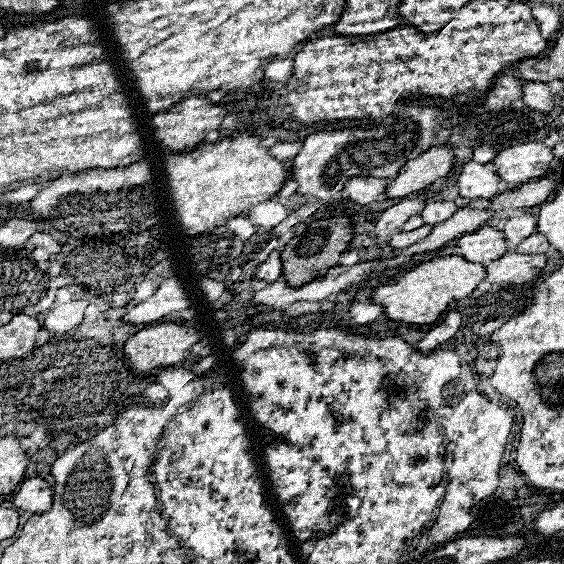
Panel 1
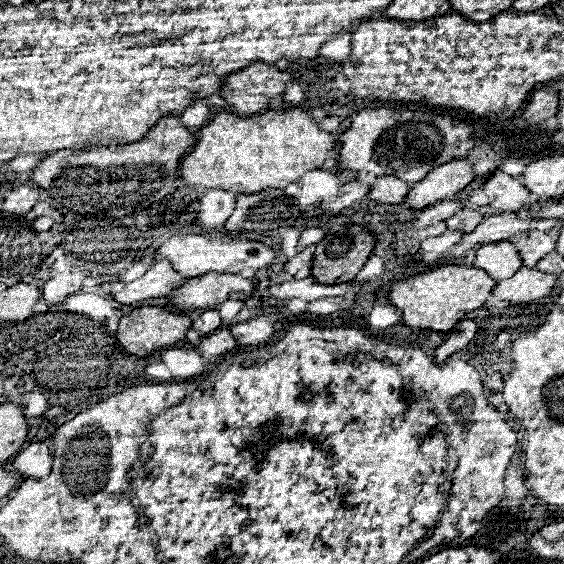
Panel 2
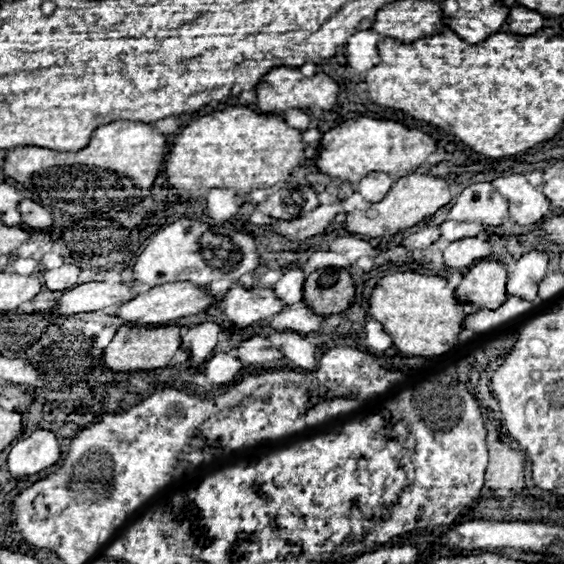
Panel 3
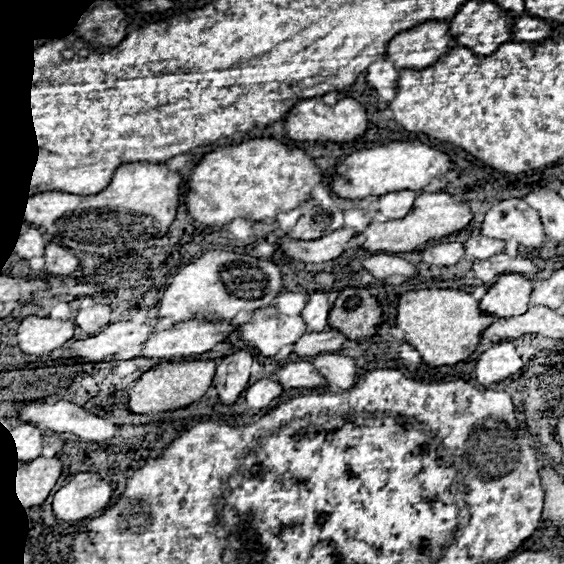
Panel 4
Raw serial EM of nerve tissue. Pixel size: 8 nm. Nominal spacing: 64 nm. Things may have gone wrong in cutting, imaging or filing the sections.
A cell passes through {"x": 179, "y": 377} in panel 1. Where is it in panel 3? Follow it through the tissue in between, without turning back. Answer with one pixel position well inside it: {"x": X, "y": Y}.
{"x": 222, "y": 369}

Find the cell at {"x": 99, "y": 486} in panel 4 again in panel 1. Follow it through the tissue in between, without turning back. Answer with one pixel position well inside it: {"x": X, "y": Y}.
{"x": 35, "y": 496}

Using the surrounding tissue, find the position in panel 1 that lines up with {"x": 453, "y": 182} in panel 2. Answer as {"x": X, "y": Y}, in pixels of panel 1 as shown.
{"x": 424, "y": 174}

